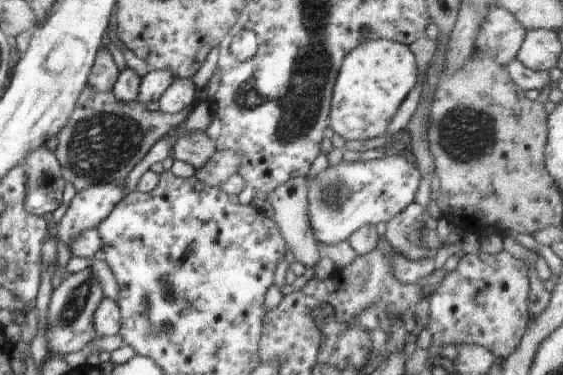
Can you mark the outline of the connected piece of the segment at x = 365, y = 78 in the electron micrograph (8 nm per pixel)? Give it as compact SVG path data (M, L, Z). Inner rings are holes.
M387 39L365 41L343 59L334 85L328 126L345 140L363 142L381 137L409 91L419 82L410 49Z

